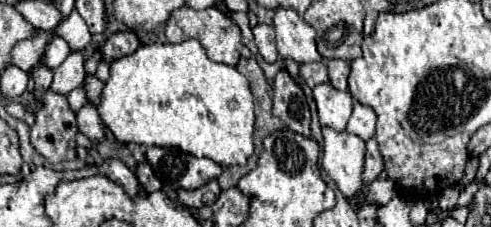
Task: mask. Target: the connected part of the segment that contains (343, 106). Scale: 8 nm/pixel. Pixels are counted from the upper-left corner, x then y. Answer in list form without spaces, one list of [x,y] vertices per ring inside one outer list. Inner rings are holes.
[[[331,84],[315,86],[313,96],[317,102],[321,124],[343,132],[347,126],[347,118],[351,118],[353,96],[349,92],[335,90]]]

